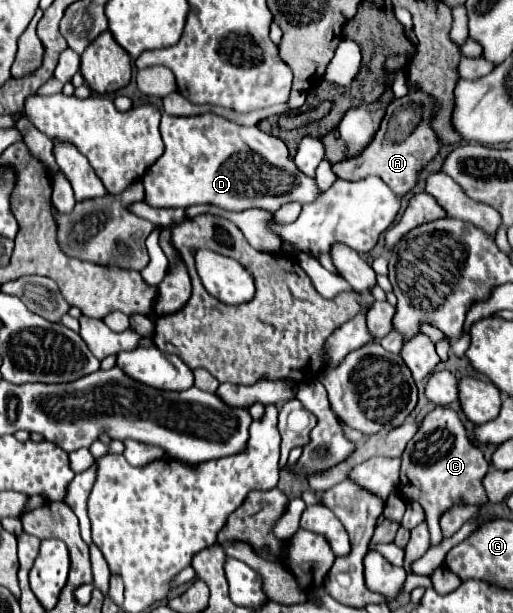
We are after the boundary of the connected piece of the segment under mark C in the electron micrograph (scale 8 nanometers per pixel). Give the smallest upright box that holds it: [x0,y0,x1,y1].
[397,407,489,543]

